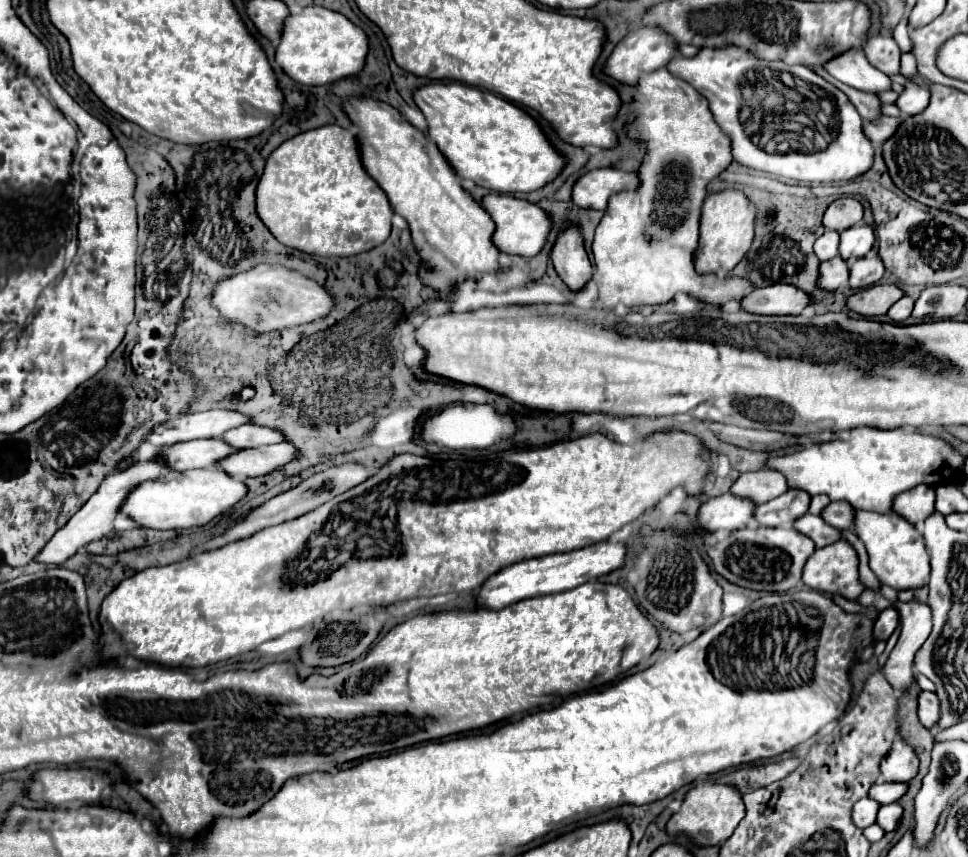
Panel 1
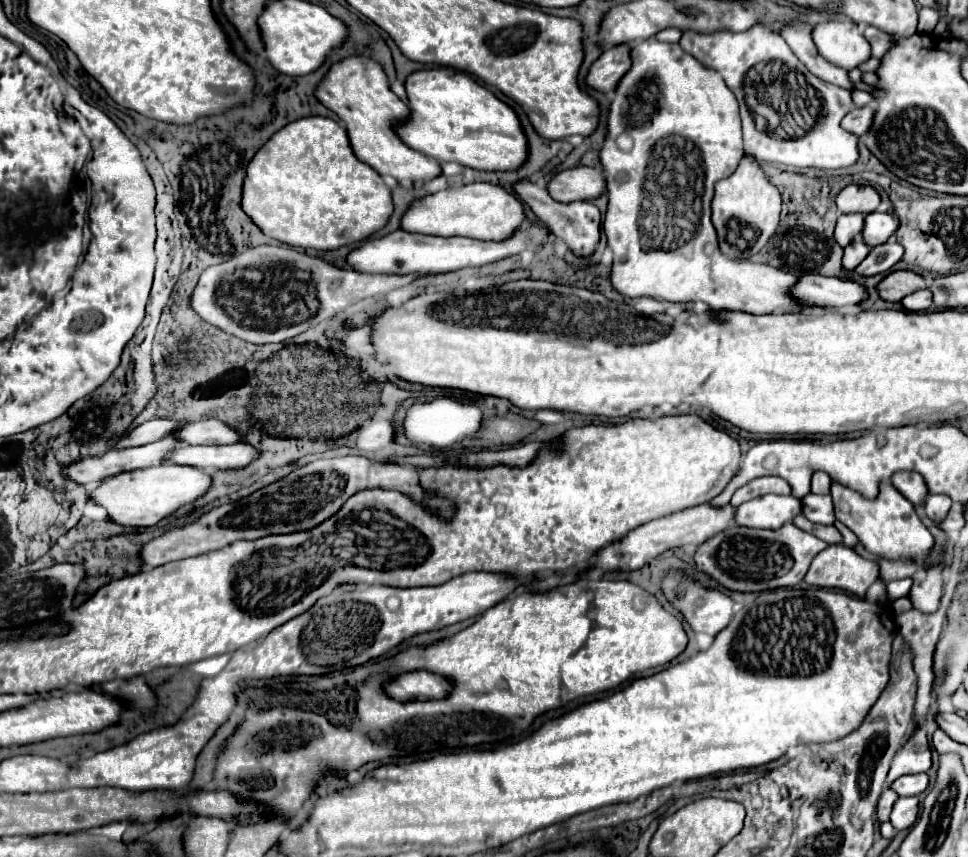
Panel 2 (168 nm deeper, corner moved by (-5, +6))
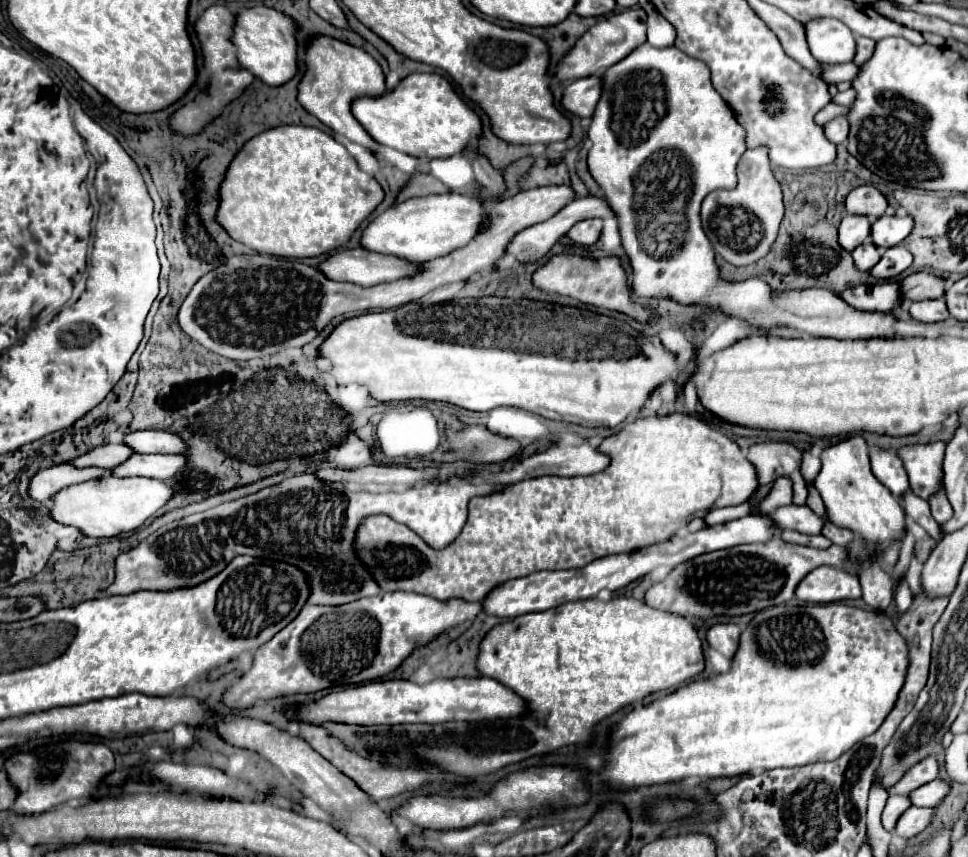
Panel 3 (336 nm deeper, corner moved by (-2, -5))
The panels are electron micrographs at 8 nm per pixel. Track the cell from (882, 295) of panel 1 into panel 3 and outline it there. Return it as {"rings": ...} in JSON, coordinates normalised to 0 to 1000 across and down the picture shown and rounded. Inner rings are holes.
{"rings":[[[950,316],[942,319],[932,326],[932,342],[936,351],[950,351],[950,349],[973,349],[975,347],[975,323]]]}

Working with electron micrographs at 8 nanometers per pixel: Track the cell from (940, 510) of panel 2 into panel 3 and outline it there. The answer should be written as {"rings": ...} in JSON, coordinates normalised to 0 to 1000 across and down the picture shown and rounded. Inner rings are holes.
{"rings":[[[971,568],[961,582],[961,594],[963,594],[963,601],[965,601],[965,606],[973,613],[973,610],[977,610],[981,603],[983,603],[983,589],[981,589],[981,585],[979,585],[979,580],[977,580],[977,571],[975,568]]]}

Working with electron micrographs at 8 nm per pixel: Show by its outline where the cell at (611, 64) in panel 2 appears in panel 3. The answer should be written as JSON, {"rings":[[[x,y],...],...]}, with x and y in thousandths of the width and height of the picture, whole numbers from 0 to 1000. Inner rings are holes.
{"rings":[[[612,88],[612,92],[597,92],[595,97],[589,97],[583,104],[579,123],[583,125],[583,130],[597,134],[599,139],[607,139],[616,127],[620,106],[622,102],[618,88]]]}

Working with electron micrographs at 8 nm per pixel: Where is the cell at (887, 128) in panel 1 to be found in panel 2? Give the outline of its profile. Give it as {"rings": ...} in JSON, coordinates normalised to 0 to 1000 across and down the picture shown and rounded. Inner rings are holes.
{"rings":[[[902,124],[883,126],[879,133],[871,138],[871,149],[877,149],[877,154],[883,154],[885,159],[894,159],[894,154],[898,154],[902,147],[902,135],[904,135]]]}

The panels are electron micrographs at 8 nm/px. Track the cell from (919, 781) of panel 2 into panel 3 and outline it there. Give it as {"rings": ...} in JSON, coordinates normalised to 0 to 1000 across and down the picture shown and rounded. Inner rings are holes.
{"rings":[[[965,909],[963,914],[942,923],[940,932],[942,939],[946,942],[969,942],[979,925],[981,925],[981,916],[975,909]]]}

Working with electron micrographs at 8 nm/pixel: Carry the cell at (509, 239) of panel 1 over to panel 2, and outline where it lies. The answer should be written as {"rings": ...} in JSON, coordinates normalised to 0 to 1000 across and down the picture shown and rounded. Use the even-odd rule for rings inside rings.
{"rings":[[[495,212],[476,219],[454,222],[435,236],[427,236],[414,257],[414,266],[420,271],[454,273],[454,275],[485,275],[495,280],[520,282],[528,278],[544,257],[542,240],[536,231],[518,217]]]}

